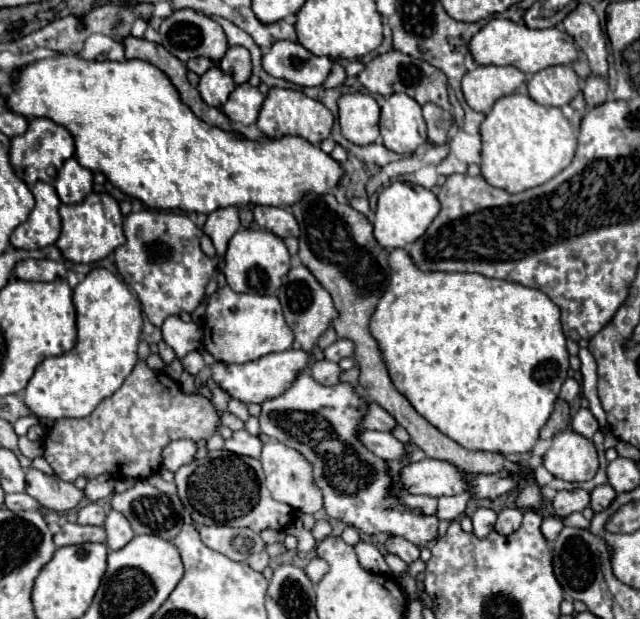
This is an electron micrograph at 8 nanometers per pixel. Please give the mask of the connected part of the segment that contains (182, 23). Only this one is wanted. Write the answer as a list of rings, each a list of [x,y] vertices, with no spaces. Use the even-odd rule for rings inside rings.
[[[190,8],[172,12],[162,22],[160,36],[162,36],[162,46],[182,62],[188,62],[190,58],[196,58],[196,56],[206,56],[206,58],[212,58],[218,62],[228,50],[228,42],[226,42],[226,36],[224,36],[224,30],[220,28],[220,24],[216,24],[212,18],[208,18],[200,12],[194,12]]]

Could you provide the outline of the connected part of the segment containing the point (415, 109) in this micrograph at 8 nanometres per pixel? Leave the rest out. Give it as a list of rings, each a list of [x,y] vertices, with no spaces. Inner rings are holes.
[[[392,94],[384,100],[380,132],[384,146],[400,156],[408,156],[428,142],[422,108],[406,94]]]

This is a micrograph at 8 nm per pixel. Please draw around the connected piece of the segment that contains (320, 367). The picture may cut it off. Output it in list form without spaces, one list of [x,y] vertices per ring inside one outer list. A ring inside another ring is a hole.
[[[318,360],[310,366],[310,376],[322,386],[336,386],[340,382],[340,366],[330,360]]]

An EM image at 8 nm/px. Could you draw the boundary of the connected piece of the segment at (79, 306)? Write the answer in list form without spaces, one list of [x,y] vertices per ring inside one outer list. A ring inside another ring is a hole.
[[[96,268],[92,270],[72,292],[72,302],[76,308],[77,342],[76,346],[58,358],[46,358],[30,378],[24,394],[26,406],[36,414],[38,418],[84,418],[88,416],[104,398],[112,396],[126,376],[132,372],[132,368],[138,362],[136,350],[138,340],[142,332],[142,308],[136,294],[110,270]]]

